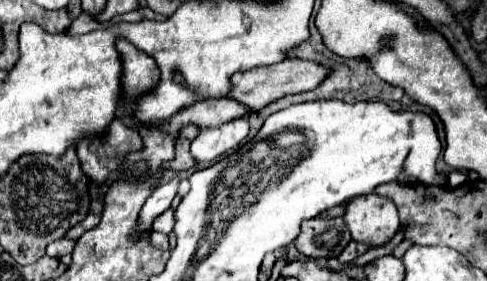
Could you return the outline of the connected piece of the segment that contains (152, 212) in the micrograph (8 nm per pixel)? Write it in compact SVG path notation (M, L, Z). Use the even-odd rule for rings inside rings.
M178 178L164 184L164 186L158 186L152 196L144 202L142 210L140 210L140 216L138 216L138 224L136 224L136 238L144 236L144 232L150 232L152 230L152 220L162 214L164 210L170 208L170 202L172 198L176 196L176 188L178 188Z

